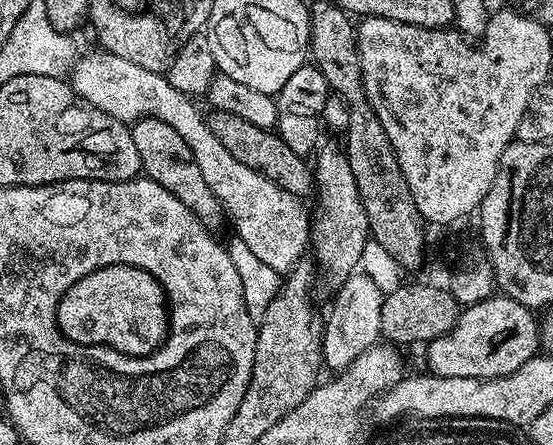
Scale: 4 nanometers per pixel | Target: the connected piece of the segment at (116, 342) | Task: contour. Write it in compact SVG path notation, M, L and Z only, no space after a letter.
M128 265L101 267L85 275L85 279L77 279L59 302L63 304L63 327L60 330L73 343L108 345L130 357L144 357L157 351L167 338L167 291L147 269Z

